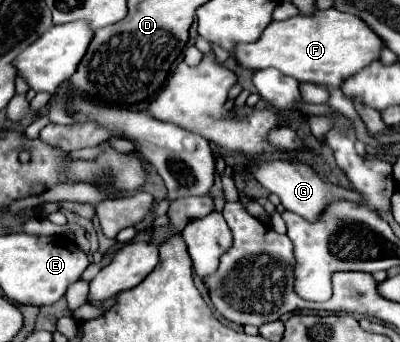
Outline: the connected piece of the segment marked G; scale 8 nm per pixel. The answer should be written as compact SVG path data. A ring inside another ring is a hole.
M254 161L256 167L252 169L252 175L270 191L270 193L276 193L282 201L282 205L304 217L306 221L316 221L320 219L322 211L326 211L326 207L332 203L332 201L345 200L360 200L360 195L354 193L354 190L342 189L338 185L332 185L328 181L324 181L312 167L304 165L304 163L286 163L286 161Z

